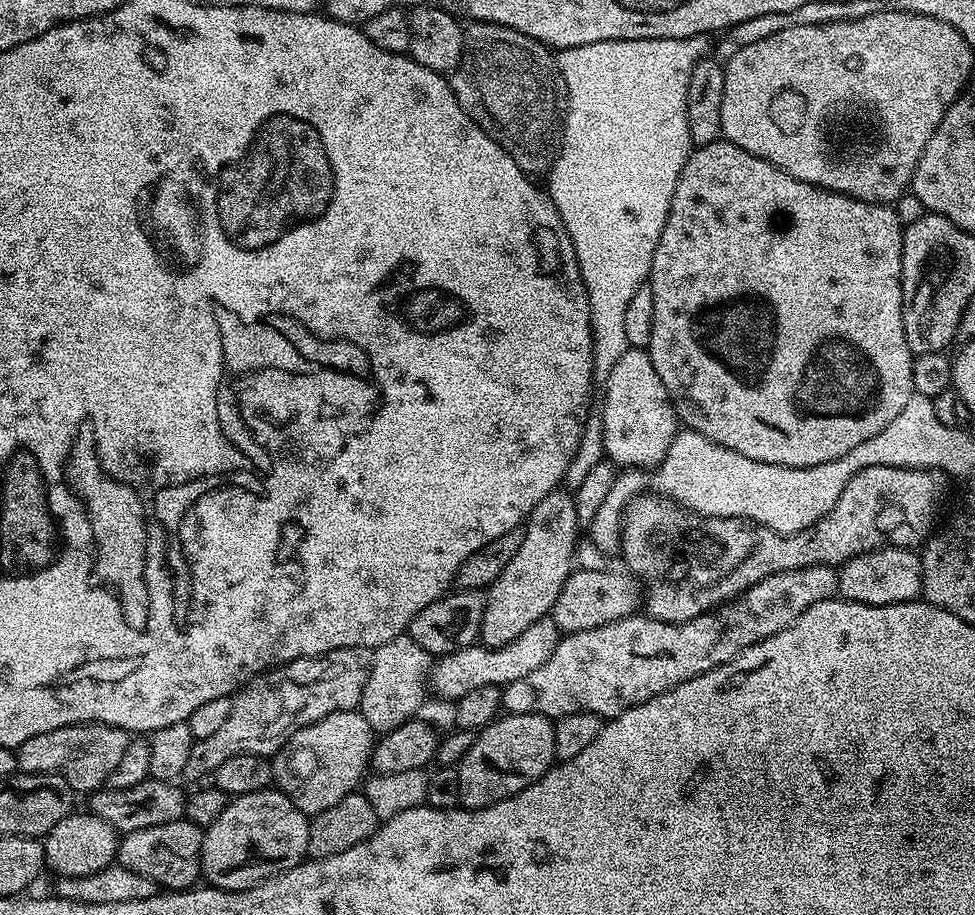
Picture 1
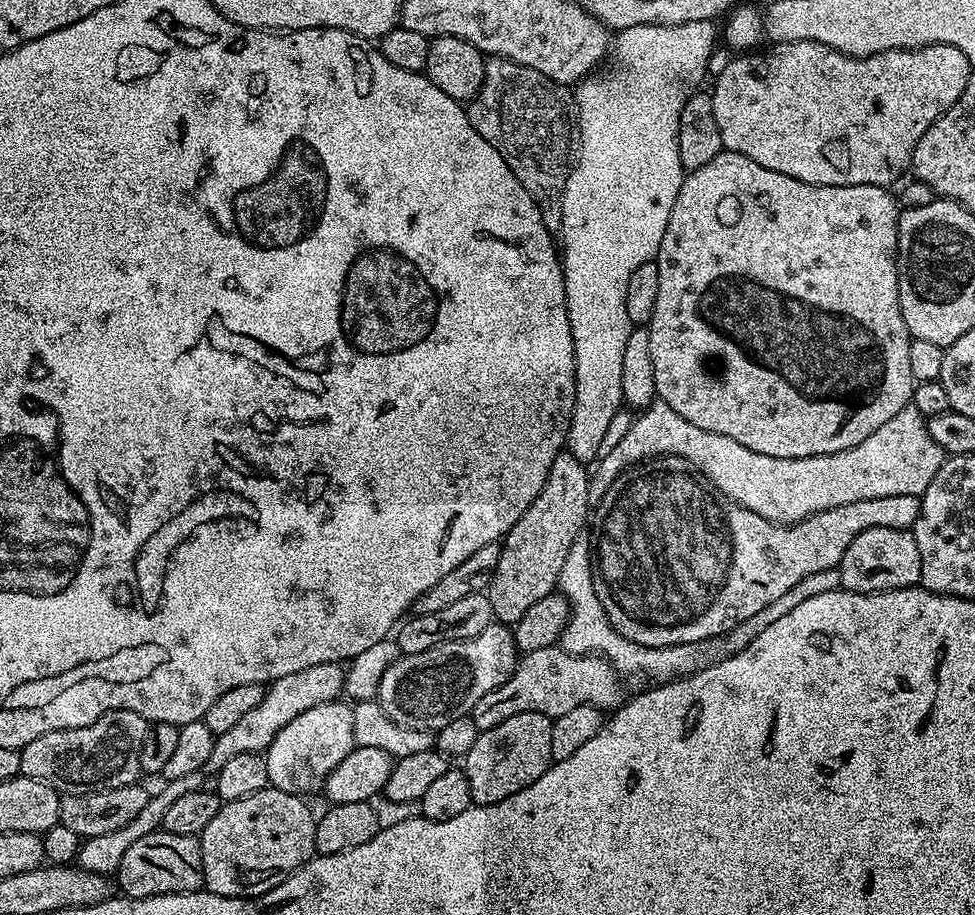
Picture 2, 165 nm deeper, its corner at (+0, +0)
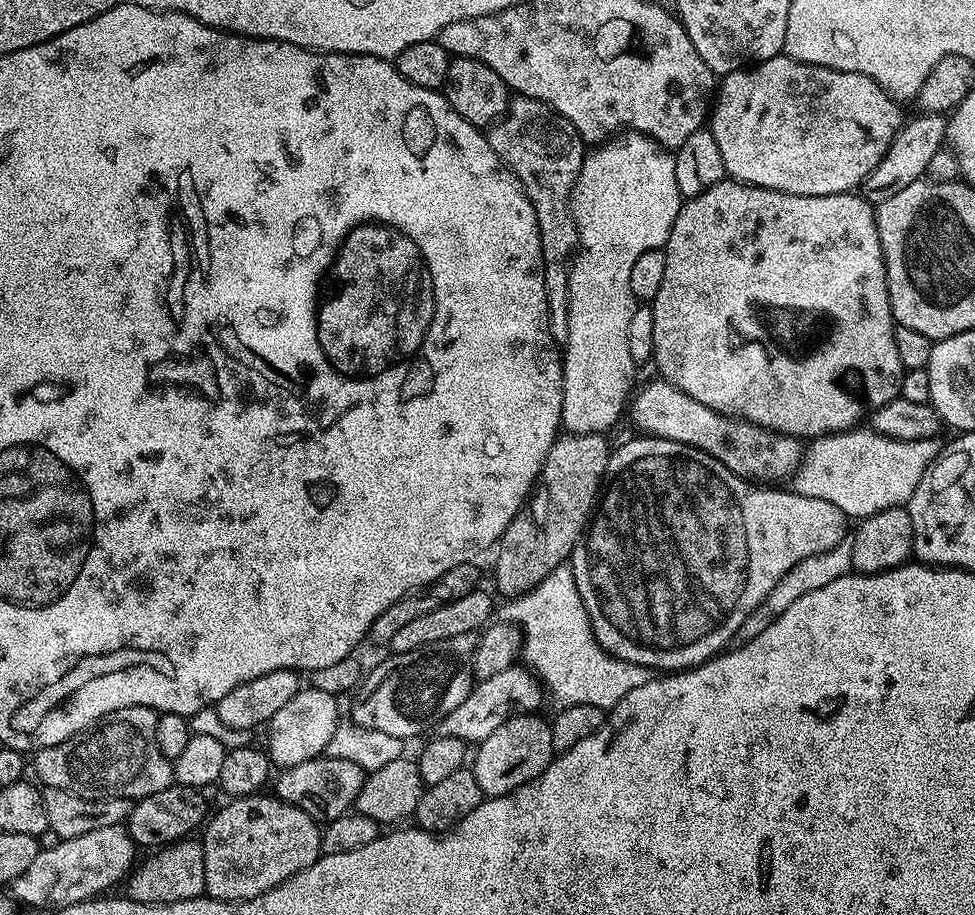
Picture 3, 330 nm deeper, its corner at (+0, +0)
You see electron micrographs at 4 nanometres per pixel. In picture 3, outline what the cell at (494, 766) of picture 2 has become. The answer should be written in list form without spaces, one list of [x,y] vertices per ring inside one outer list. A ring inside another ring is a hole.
[[[536,714],[511,716],[509,720],[502,722],[502,726],[498,726],[498,730],[494,730],[494,734],[490,734],[490,738],[475,745],[470,770],[474,778],[478,778],[478,786],[485,797],[510,794],[532,780],[539,780],[552,763],[552,725],[547,719],[539,720],[538,717]]]

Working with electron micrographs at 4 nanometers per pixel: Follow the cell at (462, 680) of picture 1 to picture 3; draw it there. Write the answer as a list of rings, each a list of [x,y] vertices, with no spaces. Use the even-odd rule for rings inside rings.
[[[471,632],[466,634],[457,634],[454,638],[446,638],[442,642],[434,642],[427,644],[425,648],[419,648],[413,652],[398,652],[389,655],[389,660],[384,660],[364,681],[360,684],[360,689],[354,692],[354,699],[352,702],[351,721],[357,724],[358,727],[369,728],[370,730],[380,730],[385,734],[392,734],[401,738],[408,738],[408,736],[416,736],[423,728],[439,725],[442,718],[446,718],[446,714],[450,714],[450,710],[456,709],[462,702],[462,698],[466,698],[466,694],[470,694],[474,677],[472,674],[472,651],[476,648],[477,637]]]

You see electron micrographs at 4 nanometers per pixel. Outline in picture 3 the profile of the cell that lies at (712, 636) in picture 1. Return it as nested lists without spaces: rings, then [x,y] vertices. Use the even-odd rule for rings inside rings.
[[[513,666],[502,670],[502,674],[494,674],[494,678],[486,678],[473,683],[470,694],[462,698],[461,704],[450,710],[446,718],[442,718],[438,725],[439,735],[458,738],[475,746],[480,741],[490,738],[502,722],[506,722],[511,716],[523,716],[537,711],[540,704],[540,692],[542,696],[542,685],[527,667]]]

